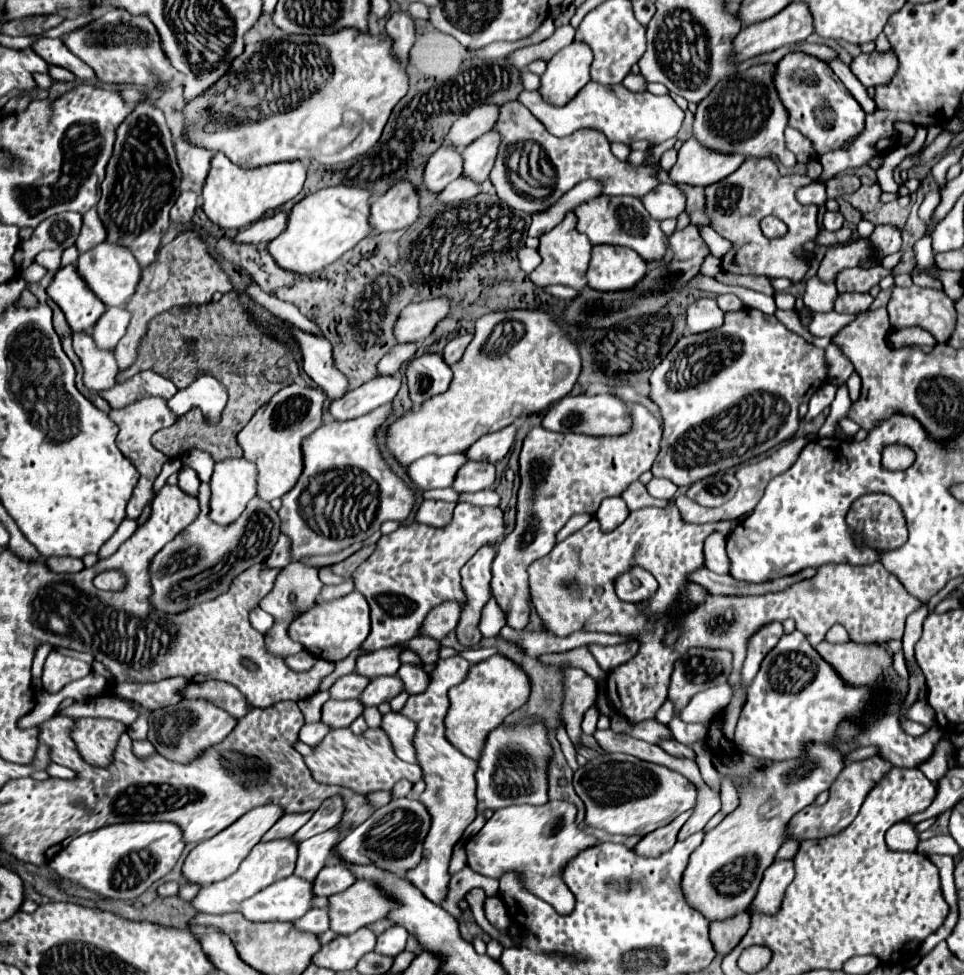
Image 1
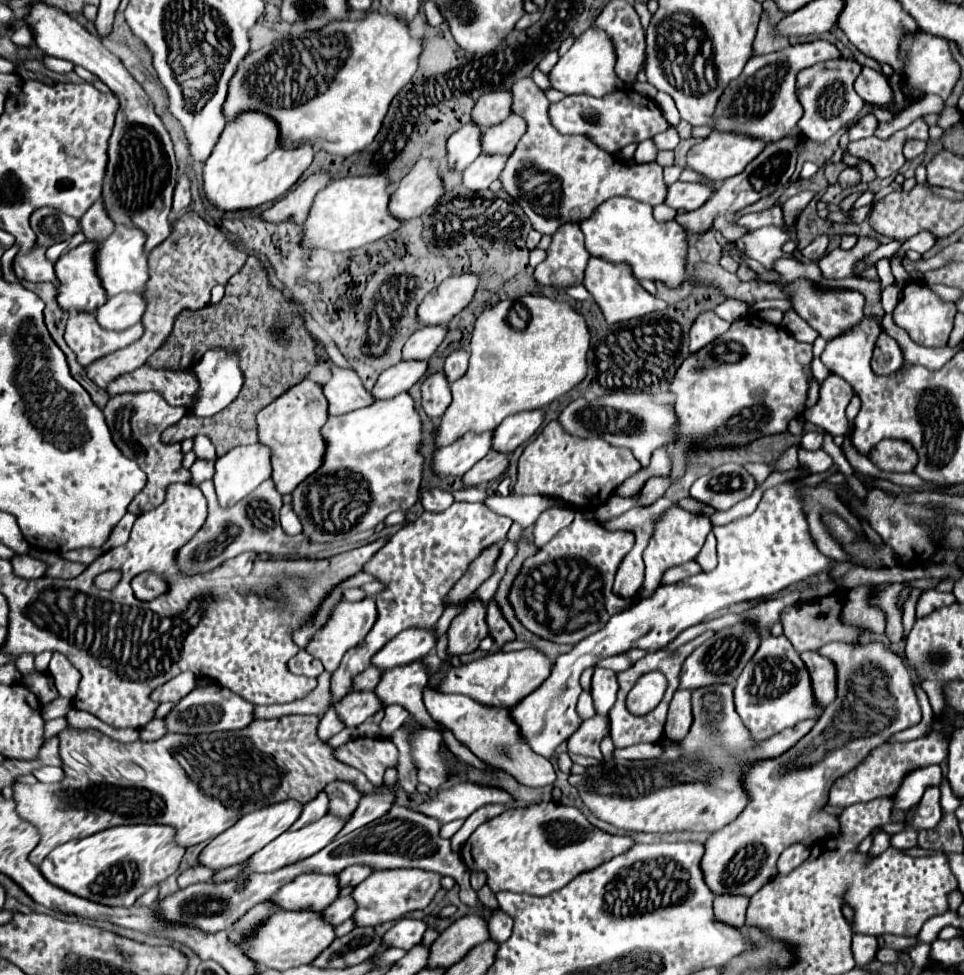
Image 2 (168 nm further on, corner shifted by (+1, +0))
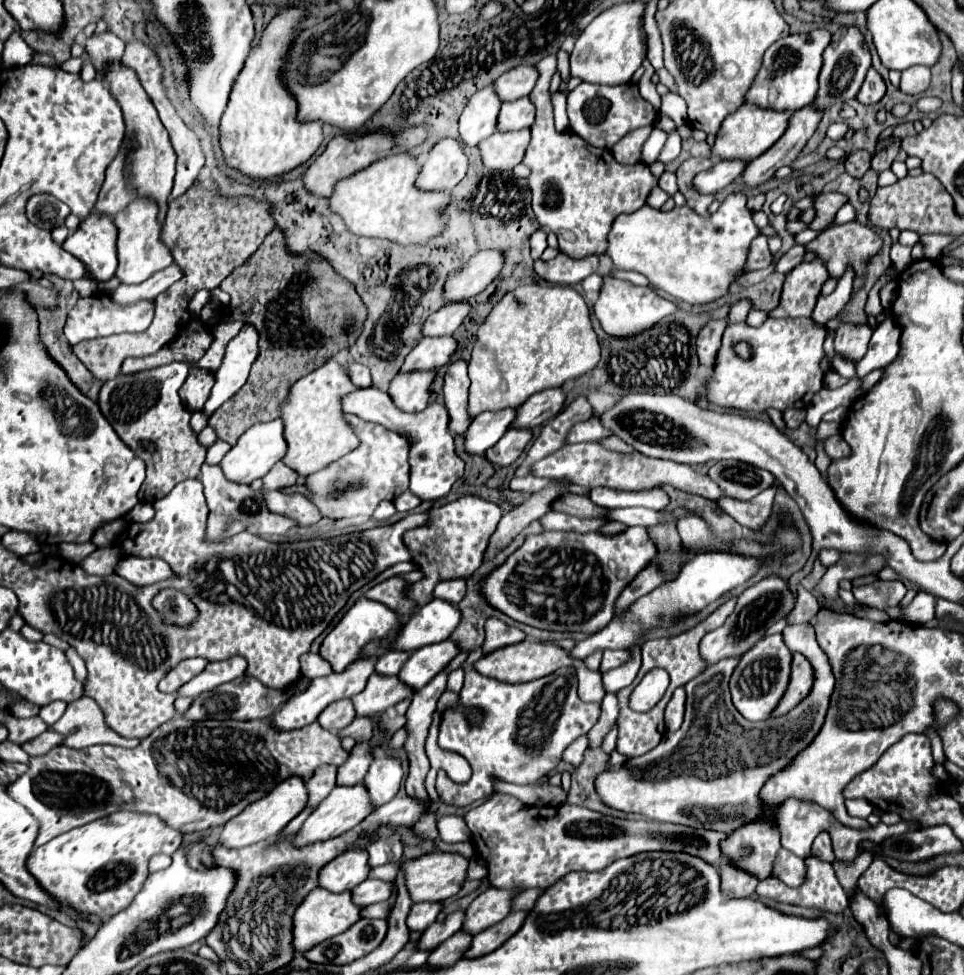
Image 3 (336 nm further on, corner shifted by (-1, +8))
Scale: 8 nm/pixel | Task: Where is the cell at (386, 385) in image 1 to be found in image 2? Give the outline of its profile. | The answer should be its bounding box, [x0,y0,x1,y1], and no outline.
[372,360,428,400]

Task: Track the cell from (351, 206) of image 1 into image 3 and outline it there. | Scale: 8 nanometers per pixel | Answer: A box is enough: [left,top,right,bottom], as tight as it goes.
[330,154,448,244]

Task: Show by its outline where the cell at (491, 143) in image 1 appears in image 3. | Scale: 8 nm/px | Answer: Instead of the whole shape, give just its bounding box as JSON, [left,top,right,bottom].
[496,98,534,132]

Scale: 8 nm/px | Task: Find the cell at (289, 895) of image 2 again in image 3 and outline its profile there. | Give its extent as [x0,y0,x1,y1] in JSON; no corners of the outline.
[318,850,368,894]

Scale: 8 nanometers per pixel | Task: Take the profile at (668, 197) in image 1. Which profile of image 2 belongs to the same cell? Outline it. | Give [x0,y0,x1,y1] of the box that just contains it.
[666,182,716,210]

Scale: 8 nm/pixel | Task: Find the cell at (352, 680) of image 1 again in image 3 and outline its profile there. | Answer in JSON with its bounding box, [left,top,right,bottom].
[376,650,408,676]

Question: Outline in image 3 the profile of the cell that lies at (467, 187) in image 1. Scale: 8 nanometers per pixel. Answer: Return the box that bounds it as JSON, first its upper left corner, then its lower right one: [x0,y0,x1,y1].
[480,130,530,172]

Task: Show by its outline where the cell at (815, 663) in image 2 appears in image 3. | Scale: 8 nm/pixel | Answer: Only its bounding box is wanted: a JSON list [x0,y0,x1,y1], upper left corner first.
[776,654,814,716]

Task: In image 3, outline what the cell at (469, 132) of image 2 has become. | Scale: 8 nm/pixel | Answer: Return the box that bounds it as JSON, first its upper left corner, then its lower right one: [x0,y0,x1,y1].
[460,86,500,146]

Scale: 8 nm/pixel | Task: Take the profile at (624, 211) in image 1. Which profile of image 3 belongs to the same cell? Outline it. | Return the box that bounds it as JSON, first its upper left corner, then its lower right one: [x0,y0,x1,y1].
[606,194,760,304]

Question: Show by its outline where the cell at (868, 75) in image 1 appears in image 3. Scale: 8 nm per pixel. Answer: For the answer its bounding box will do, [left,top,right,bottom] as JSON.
[856,68,886,104]

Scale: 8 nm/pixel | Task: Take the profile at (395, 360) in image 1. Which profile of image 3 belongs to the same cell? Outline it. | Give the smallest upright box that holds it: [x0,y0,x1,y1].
[422,302,470,336]

